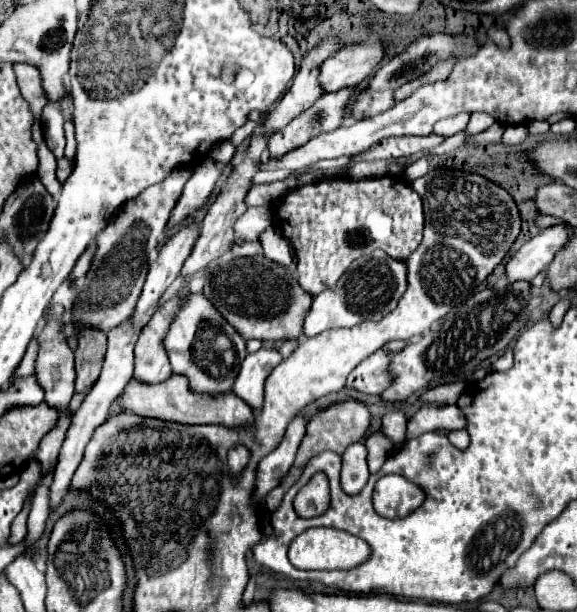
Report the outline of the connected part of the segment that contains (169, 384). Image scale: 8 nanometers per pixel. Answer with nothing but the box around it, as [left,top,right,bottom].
[120,375,254,427]

